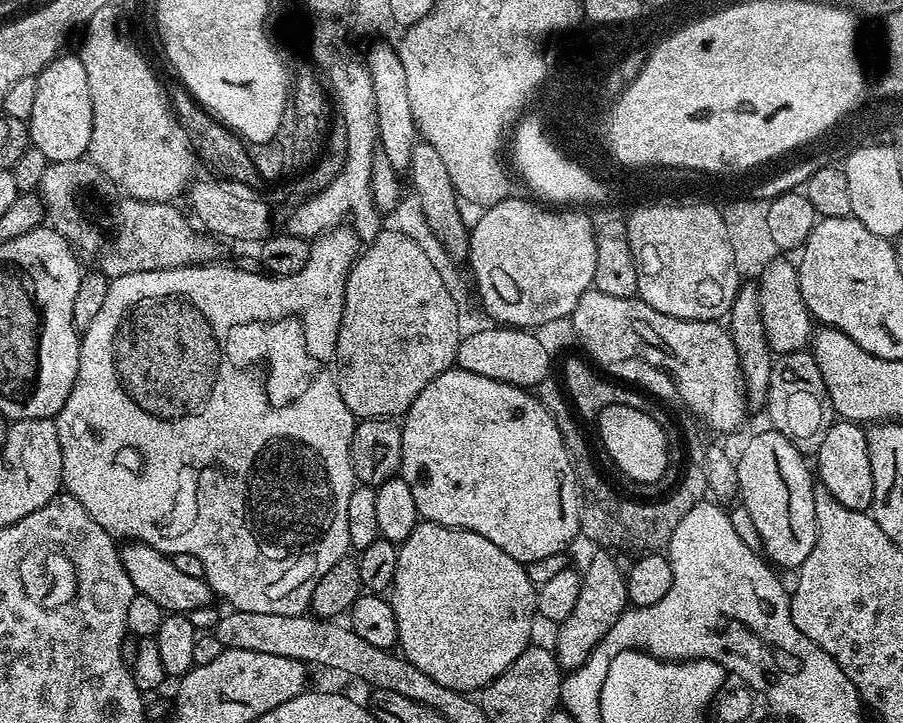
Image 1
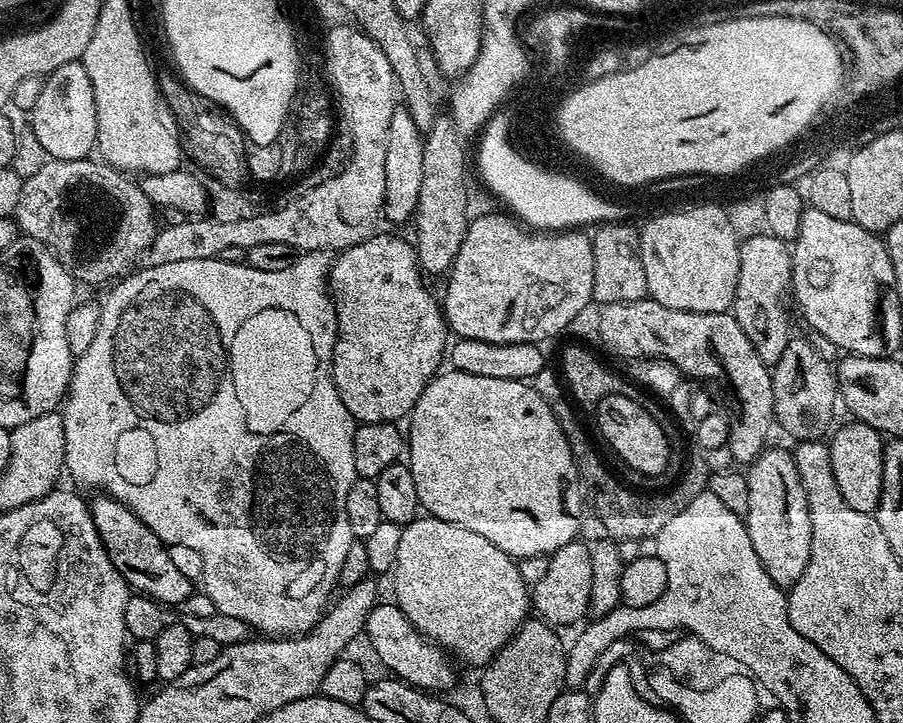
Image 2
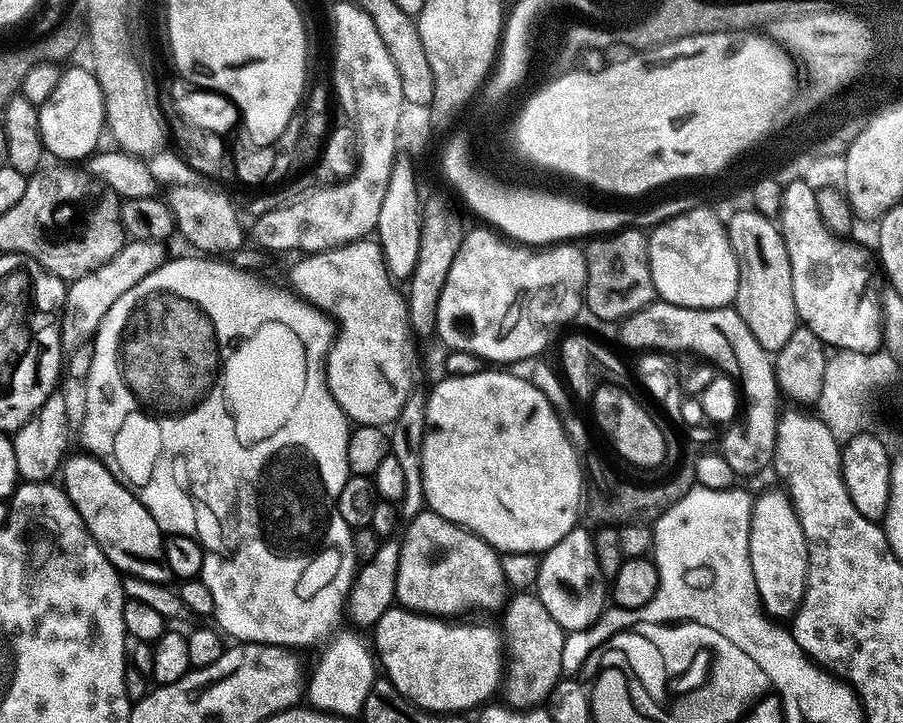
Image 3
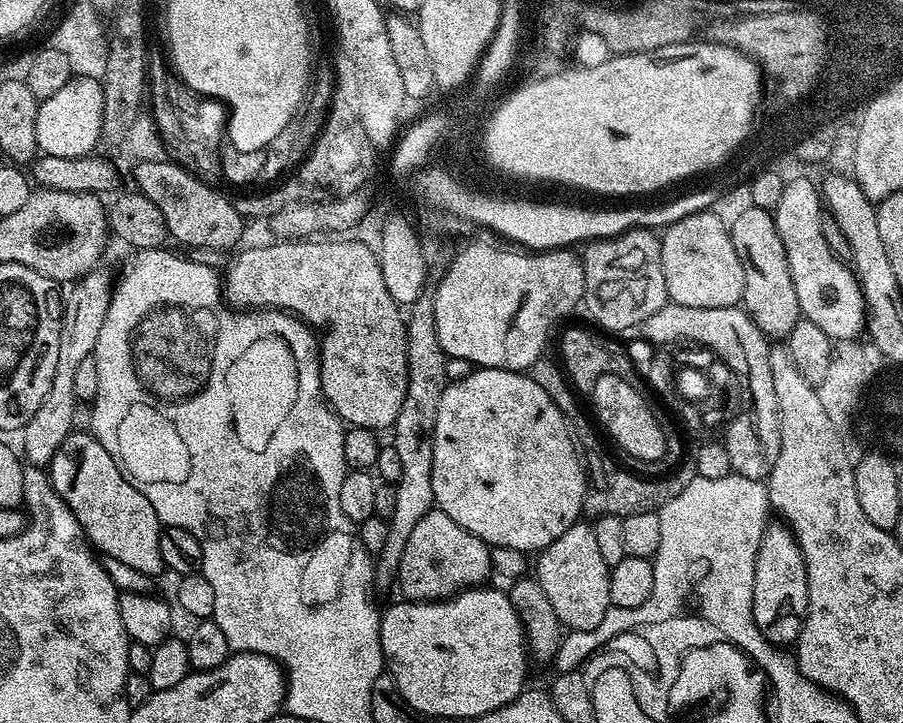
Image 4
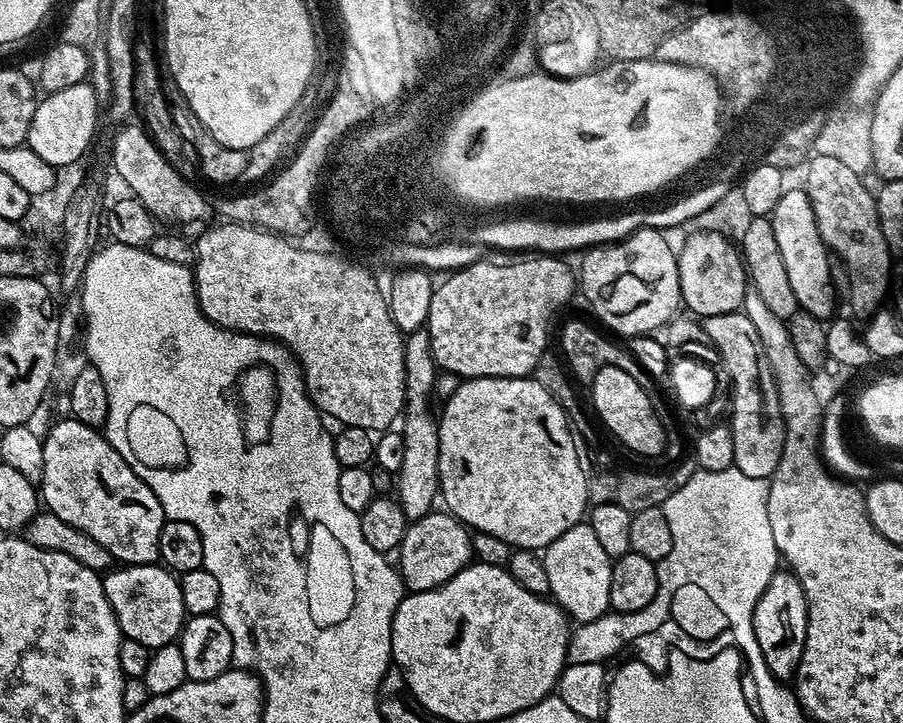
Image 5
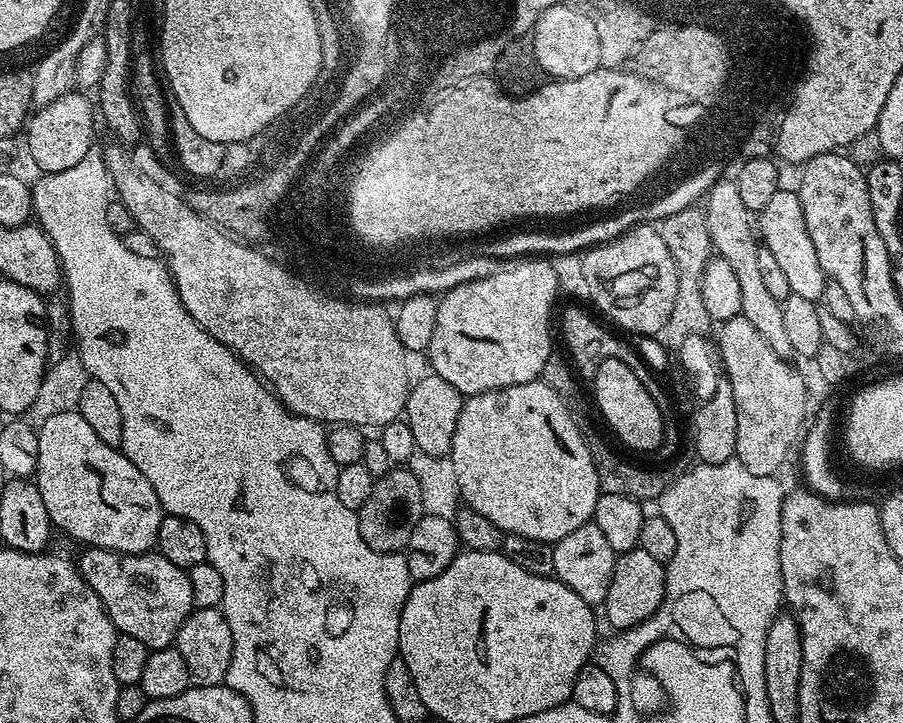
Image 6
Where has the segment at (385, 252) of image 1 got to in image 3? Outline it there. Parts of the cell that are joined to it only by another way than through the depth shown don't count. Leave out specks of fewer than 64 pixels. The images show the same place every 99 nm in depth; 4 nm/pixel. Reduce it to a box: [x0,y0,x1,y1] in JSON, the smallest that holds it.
[291,238,416,427]

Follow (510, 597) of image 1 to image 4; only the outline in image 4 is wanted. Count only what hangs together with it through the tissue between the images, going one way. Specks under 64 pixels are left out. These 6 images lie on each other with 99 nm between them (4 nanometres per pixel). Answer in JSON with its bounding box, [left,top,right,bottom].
[398,510,493,602]

